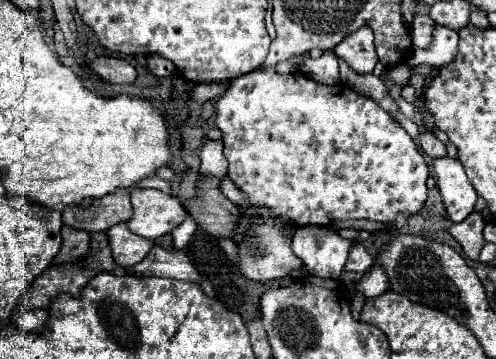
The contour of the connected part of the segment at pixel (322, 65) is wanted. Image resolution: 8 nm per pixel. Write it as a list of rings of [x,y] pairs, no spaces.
[[[324,51],[318,59],[306,59],[302,73],[308,73],[314,81],[320,81],[324,85],[334,85],[336,81],[340,81],[338,59],[332,51]]]

